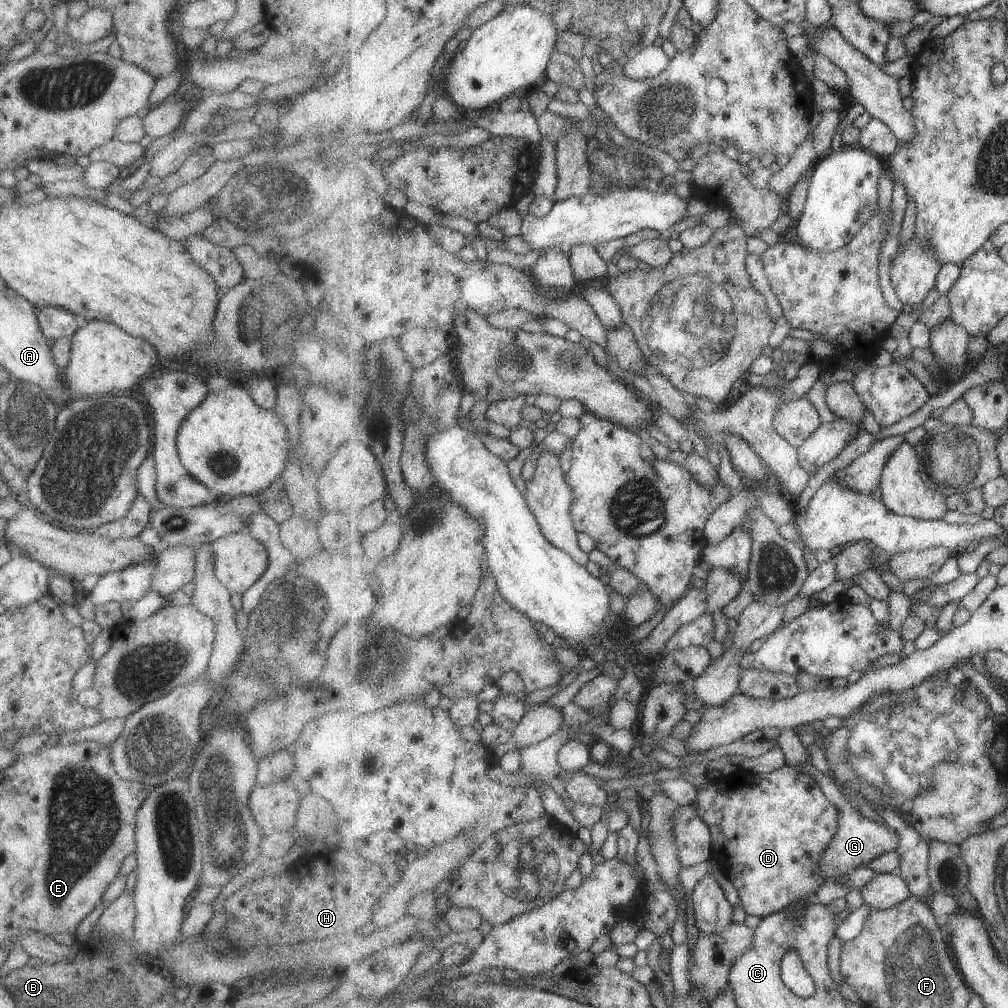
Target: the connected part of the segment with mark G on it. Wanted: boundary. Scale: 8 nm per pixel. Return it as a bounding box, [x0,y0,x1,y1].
[793,765,900,882]

